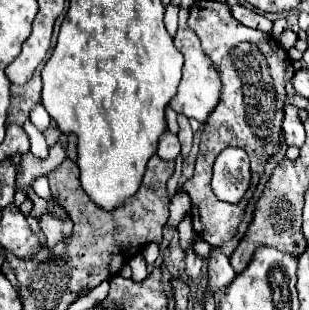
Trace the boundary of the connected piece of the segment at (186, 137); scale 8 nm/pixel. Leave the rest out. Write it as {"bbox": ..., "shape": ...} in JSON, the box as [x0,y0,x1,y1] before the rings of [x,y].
{"bbox":[179,114,193,158],"shape":[[[179,114],[179,142],[181,142],[181,158],[187,158],[191,152],[191,144],[193,144],[193,132],[189,126],[189,118]]]}

